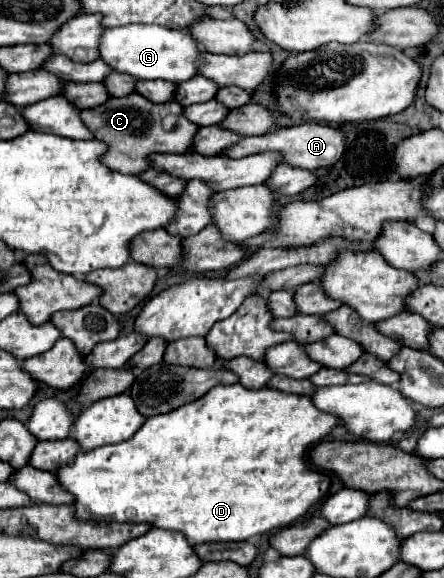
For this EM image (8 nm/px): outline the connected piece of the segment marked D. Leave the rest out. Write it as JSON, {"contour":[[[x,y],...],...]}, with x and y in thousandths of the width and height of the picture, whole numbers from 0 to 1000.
{"contour":[[[520,664],[520,668],[484,668],[457,692],[439,692],[439,699],[421,699],[417,706],[399,706],[394,713],[376,713],[376,720],[345,720],[331,723],[327,734],[282,765],[250,768],[250,772],[223,772],[205,782],[173,785],[160,803],[142,806],[128,813],[128,834],[142,848],[169,858],[169,896],[173,900],[227,900],[227,896],[250,896],[259,903],[304,903],[304,907],[336,907],[340,913],[367,913],[367,917],[394,917],[408,920],[430,945],[439,941],[462,941],[462,938],[543,938],[565,927],[583,927],[592,920],[637,913],[660,907],[669,896],[678,896],[709,869],[718,869],[736,848],[741,848],[741,824],[705,813],[705,806],[691,799],[691,779],[723,765],[745,740],[759,737],[759,723],[723,713],[705,702],[700,689],[691,685],[664,685],[664,682],[642,682],[628,675],[610,671],[583,671],[583,675],[561,675],[547,671],[543,664]]]}

